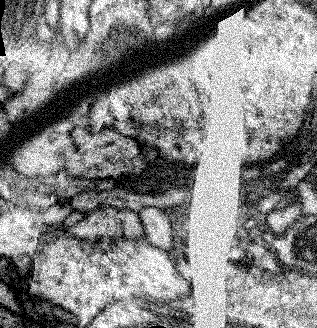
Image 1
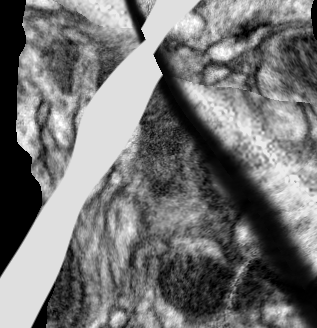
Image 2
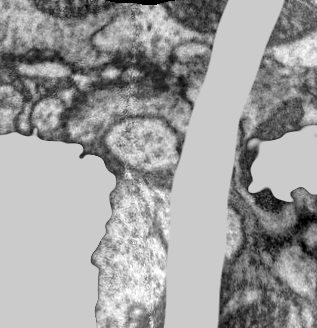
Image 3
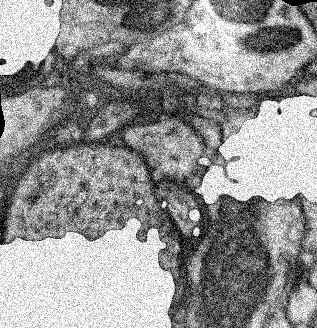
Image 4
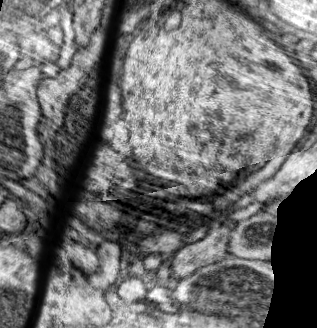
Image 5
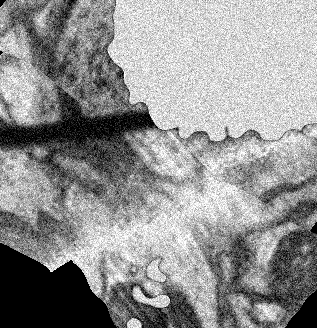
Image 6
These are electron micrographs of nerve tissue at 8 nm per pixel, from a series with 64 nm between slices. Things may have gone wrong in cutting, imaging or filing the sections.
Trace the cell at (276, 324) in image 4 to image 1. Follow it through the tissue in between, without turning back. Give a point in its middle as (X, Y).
(75, 14)

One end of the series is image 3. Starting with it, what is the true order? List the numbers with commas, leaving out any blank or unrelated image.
3, 2, 5, 1, 6, 4

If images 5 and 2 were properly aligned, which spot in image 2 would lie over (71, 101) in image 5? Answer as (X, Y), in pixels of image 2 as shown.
(139, 155)

